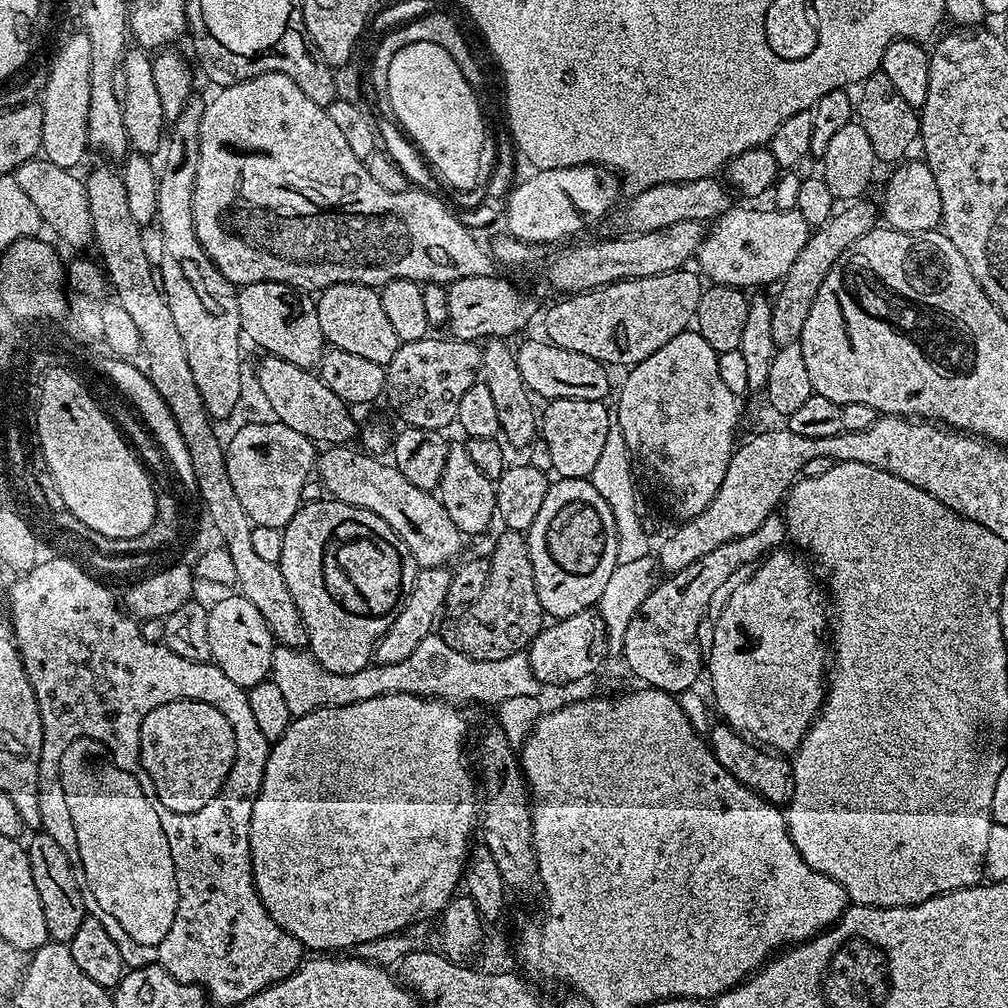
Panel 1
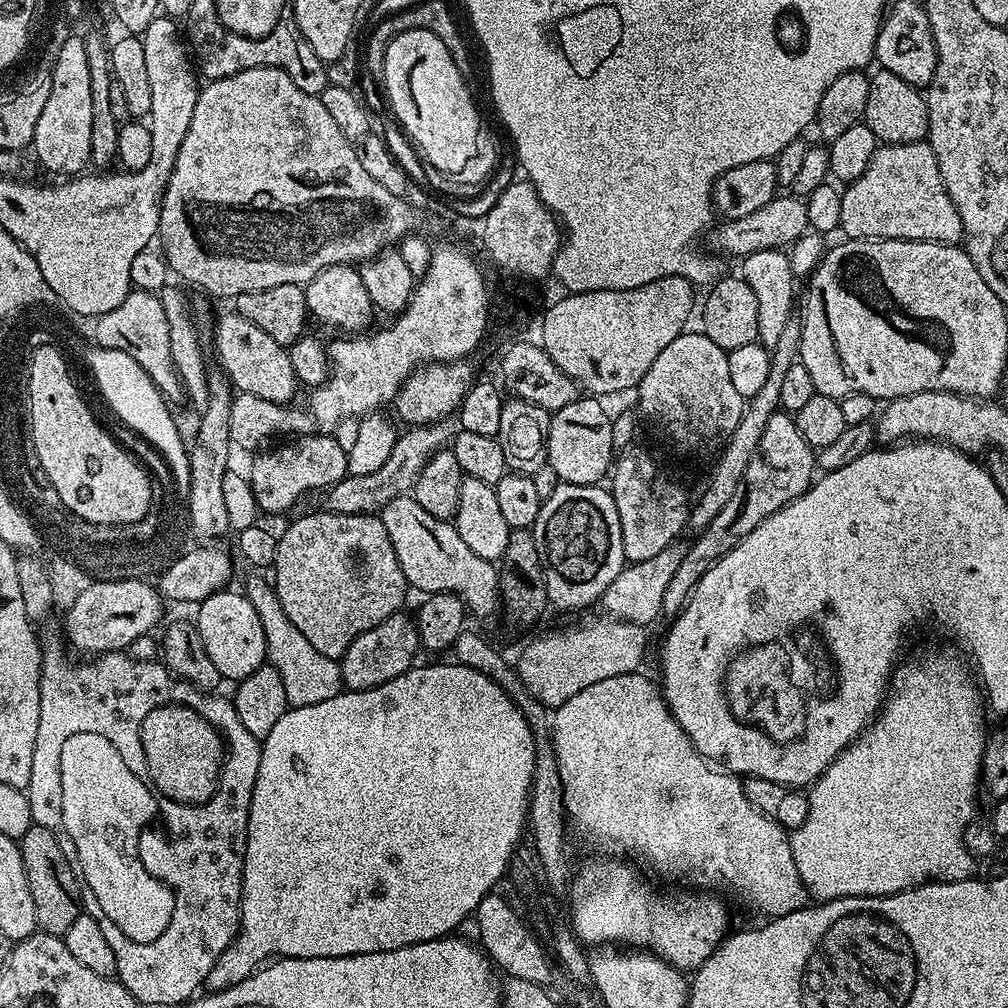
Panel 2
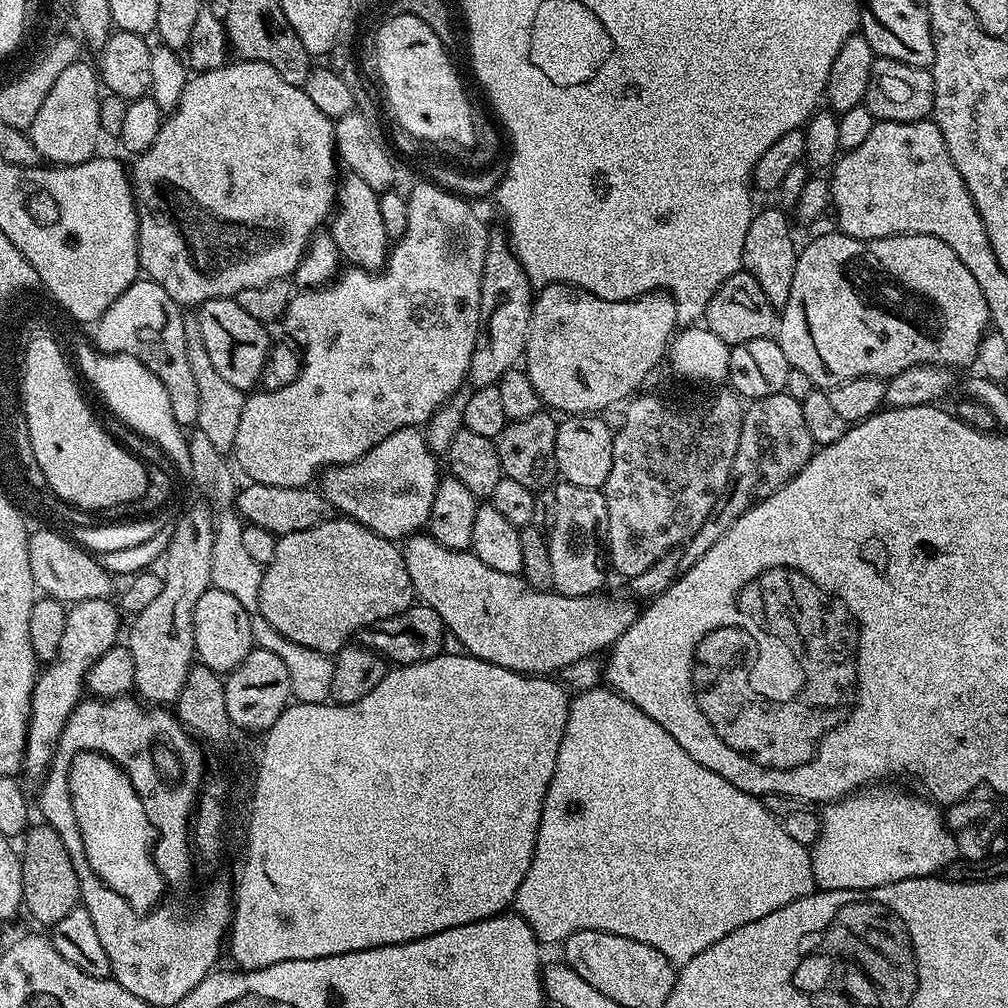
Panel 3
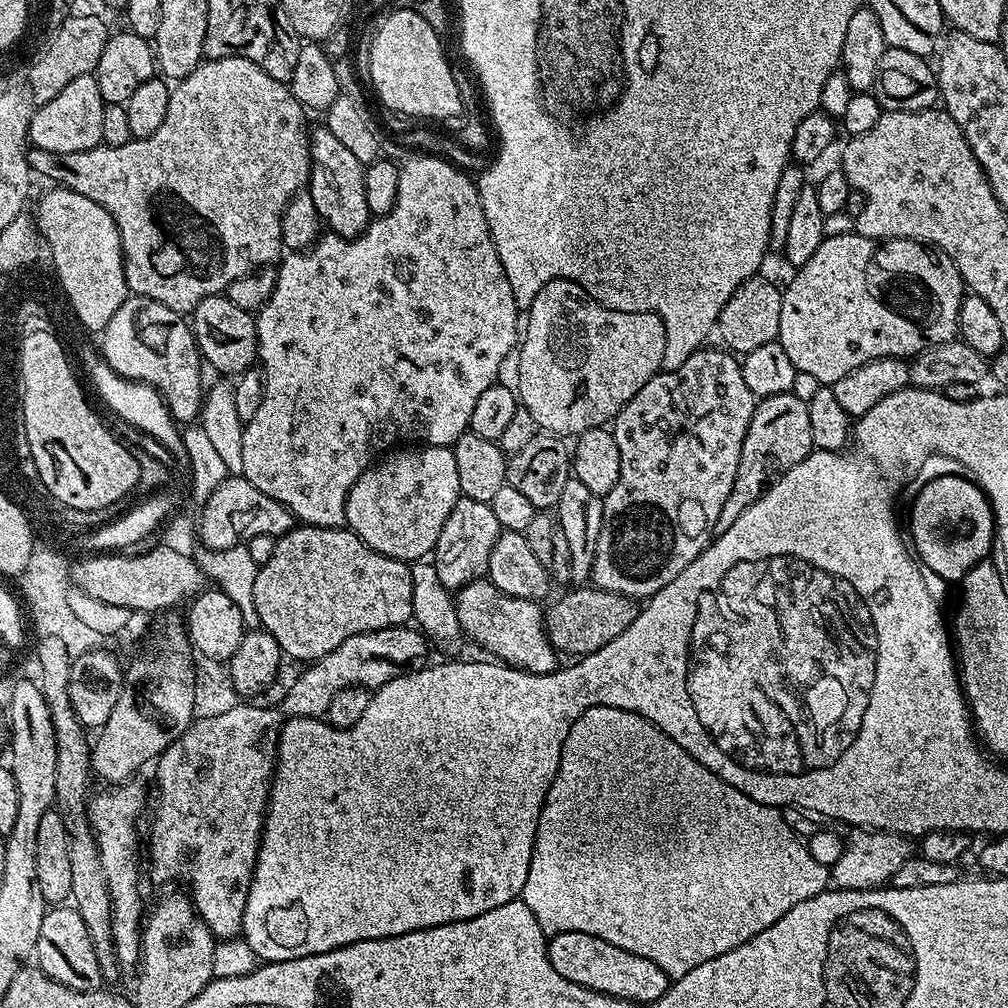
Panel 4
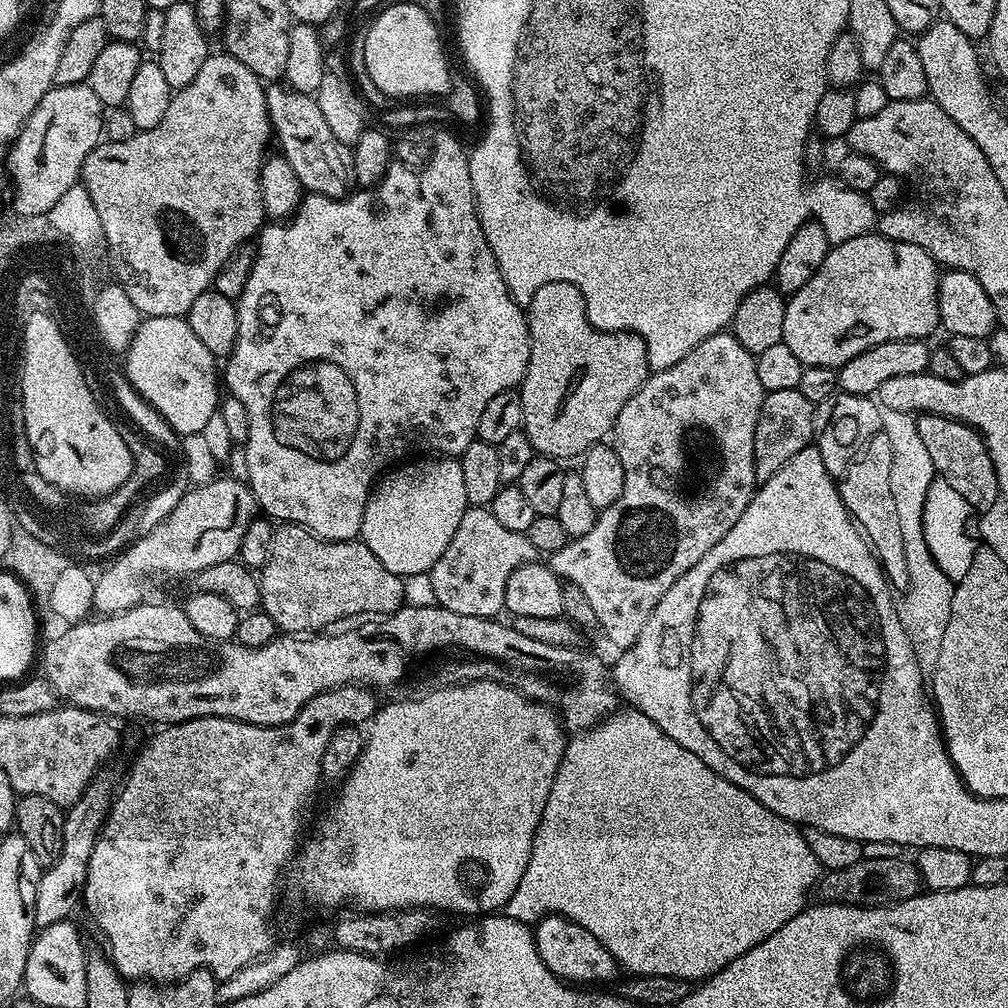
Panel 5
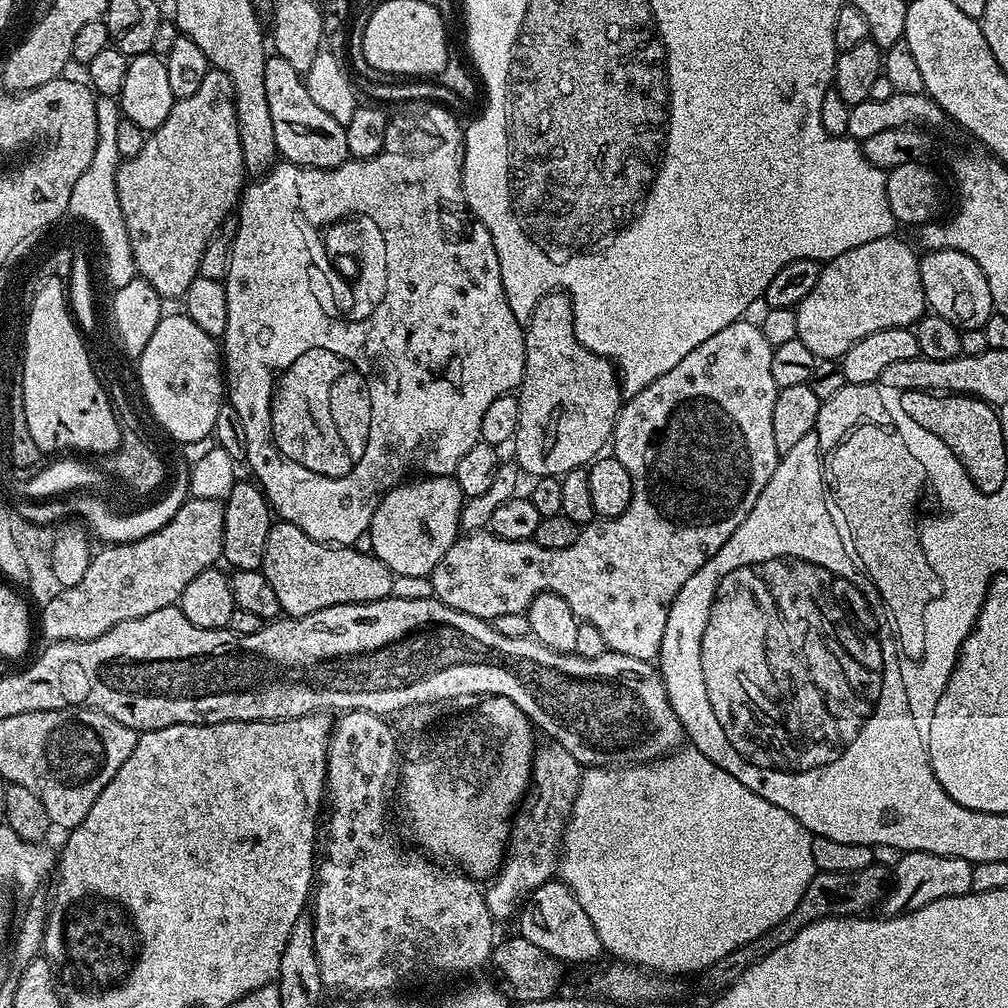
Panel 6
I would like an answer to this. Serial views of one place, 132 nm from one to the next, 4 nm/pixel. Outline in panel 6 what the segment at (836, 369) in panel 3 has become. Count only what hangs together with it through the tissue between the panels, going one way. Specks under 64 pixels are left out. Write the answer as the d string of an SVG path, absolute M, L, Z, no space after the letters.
M895 235L878 238L827 261L814 290L796 305L796 339L819 359L835 360L844 356L858 338L866 338L874 330L912 328L925 315L920 256L912 253L906 241L896 239Z

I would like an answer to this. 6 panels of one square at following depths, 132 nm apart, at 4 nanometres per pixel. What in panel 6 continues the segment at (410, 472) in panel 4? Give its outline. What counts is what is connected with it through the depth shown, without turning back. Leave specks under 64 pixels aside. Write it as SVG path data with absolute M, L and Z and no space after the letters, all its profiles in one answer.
M422 476L397 484L380 499L368 527L366 536L372 539L372 555L395 575L431 575L434 566L460 534L463 501L452 476Z

